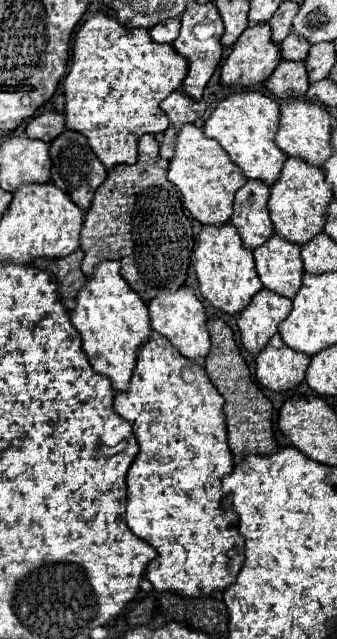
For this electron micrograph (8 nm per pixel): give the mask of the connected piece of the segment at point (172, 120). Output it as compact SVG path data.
M181 89L173 91L159 107L169 117L169 129L165 131L163 143L175 143L175 137L177 137L179 129L187 123L195 123L205 113L205 103L203 101L197 103L197 101L189 99Z

